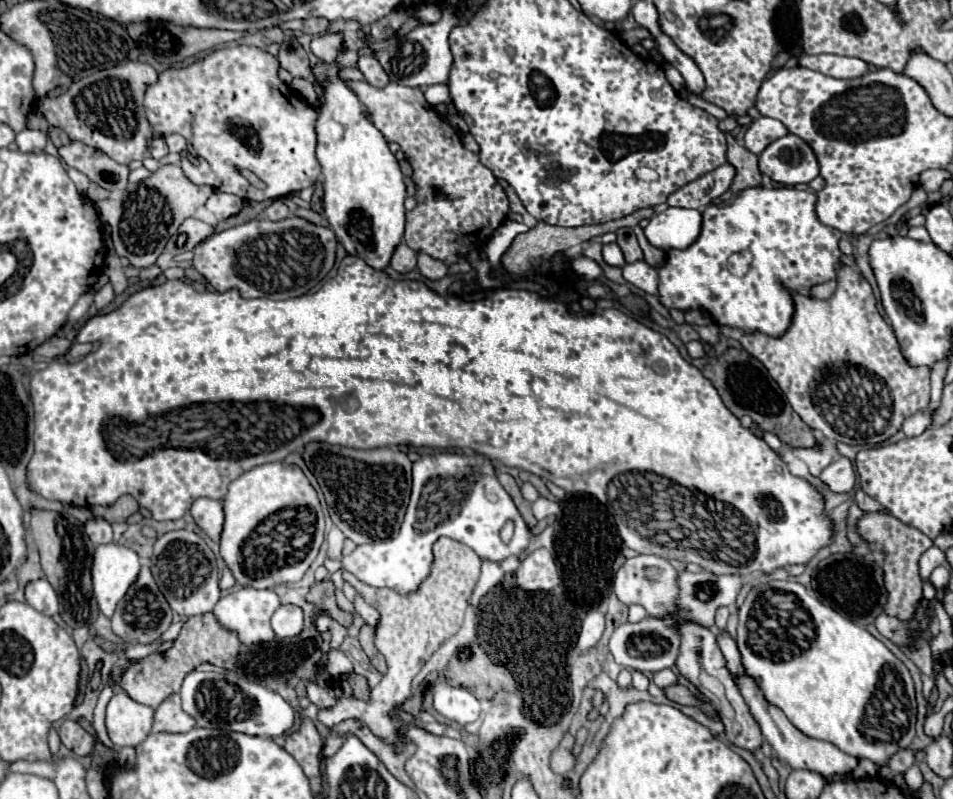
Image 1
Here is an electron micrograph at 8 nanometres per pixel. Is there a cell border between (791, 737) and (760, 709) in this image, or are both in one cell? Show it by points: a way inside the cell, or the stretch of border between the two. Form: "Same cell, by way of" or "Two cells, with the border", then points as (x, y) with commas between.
Same cell, by way of (793, 738), (782, 748)

